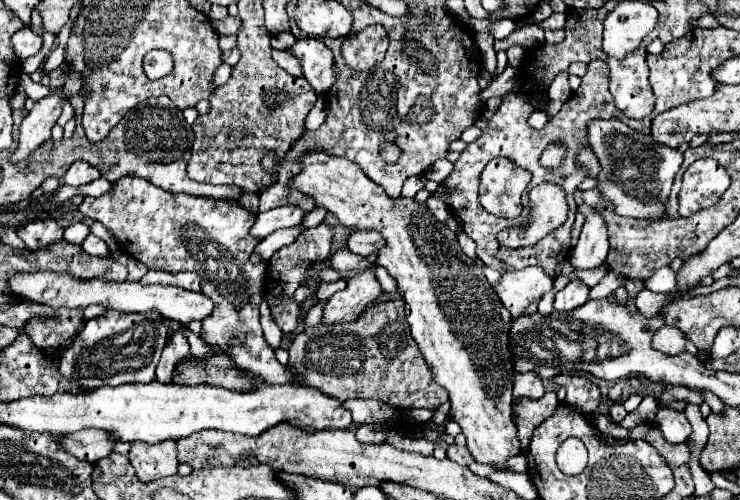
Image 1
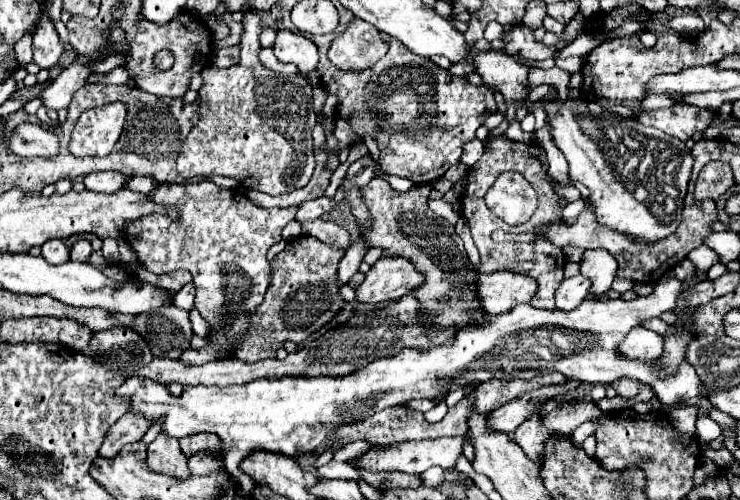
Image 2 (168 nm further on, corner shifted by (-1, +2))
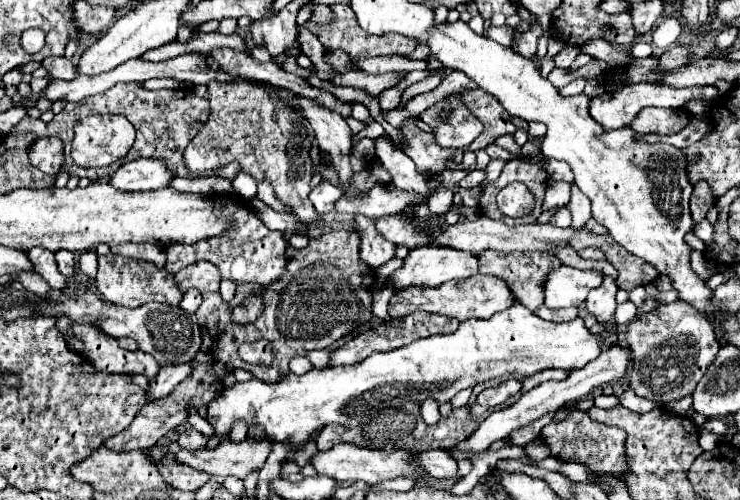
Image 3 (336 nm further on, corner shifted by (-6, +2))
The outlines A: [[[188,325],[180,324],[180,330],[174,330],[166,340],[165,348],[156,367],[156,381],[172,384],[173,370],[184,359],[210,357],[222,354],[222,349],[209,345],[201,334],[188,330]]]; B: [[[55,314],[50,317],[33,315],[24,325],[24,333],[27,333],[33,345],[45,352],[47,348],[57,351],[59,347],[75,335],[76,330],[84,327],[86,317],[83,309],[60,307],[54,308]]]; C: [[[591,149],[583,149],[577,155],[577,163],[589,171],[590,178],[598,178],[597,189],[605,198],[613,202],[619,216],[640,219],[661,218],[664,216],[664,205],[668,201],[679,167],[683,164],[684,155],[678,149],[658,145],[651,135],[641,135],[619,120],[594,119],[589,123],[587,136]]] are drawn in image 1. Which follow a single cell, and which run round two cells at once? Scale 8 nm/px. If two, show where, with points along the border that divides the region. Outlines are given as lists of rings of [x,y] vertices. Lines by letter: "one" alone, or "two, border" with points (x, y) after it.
A: two, border (186, 328), (185, 336), (191, 358)
B: one
C: two, border (591, 149), (600, 164), (598, 177)

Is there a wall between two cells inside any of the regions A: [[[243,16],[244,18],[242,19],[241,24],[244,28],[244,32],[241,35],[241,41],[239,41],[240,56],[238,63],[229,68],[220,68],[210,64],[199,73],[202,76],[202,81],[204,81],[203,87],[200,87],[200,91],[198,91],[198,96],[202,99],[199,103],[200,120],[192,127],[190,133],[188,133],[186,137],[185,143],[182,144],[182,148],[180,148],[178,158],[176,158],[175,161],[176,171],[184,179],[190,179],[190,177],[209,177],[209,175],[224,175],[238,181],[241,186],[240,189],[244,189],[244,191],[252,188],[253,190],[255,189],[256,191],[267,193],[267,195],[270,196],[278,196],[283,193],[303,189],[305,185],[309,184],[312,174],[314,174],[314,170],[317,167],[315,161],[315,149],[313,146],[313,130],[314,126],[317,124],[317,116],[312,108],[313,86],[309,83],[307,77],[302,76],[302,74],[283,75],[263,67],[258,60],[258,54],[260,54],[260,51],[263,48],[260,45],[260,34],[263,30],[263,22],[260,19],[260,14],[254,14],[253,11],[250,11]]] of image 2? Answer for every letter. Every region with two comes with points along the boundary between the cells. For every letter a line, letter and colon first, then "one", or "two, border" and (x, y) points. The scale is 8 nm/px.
A: one

